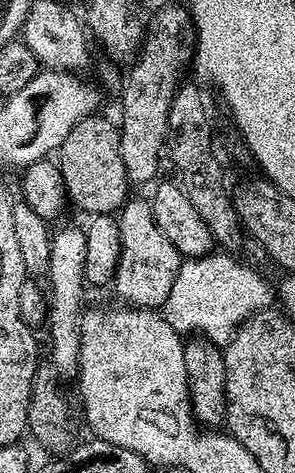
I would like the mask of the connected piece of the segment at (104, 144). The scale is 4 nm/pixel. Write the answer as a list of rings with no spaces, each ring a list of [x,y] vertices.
[[[101,114],[88,115],[77,122],[66,140],[62,142],[58,151],[58,163],[60,173],[64,175],[64,188],[68,192],[68,199],[73,205],[77,204],[82,211],[92,216],[107,216],[119,213],[125,200],[130,196],[130,185],[126,166],[122,162],[120,153],[120,129],[115,123],[112,124]]]

